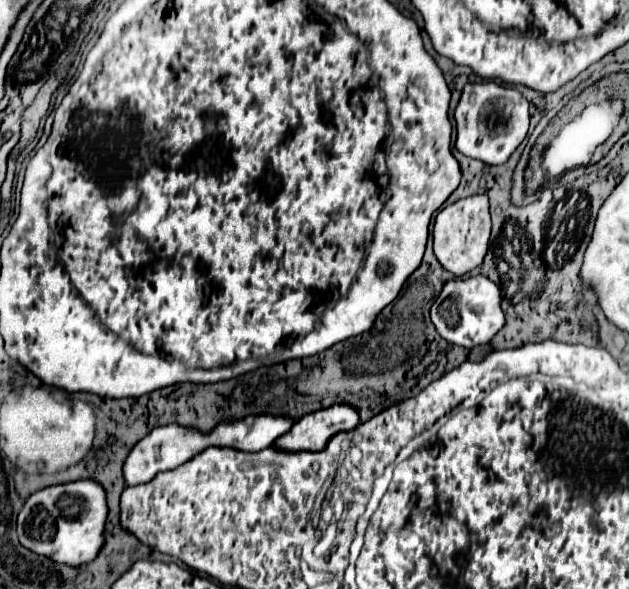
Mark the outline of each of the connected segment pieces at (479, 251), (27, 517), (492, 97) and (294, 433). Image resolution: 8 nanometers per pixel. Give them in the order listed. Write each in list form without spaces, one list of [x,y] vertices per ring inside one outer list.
[[[486,195],[458,199],[456,203],[444,207],[436,215],[434,253],[440,259],[440,263],[456,277],[462,277],[468,271],[472,271],[474,267],[482,265],[482,259],[484,259],[488,247],[490,247],[490,213],[488,213]]]
[[[80,479],[72,483],[60,483],[36,491],[26,499],[18,515],[20,543],[54,563],[66,563],[68,567],[80,567],[98,557],[98,551],[106,543],[106,493],[94,479]]]
[[[494,81],[468,83],[462,91],[460,103],[454,113],[456,119],[456,149],[466,157],[480,159],[488,165],[500,165],[510,159],[516,147],[524,141],[528,133],[530,113],[528,101],[520,91],[512,87],[502,87]]]
[[[348,403],[330,405],[322,411],[314,411],[310,415],[304,415],[298,423],[294,423],[294,427],[286,435],[276,439],[274,445],[284,451],[322,451],[332,435],[336,435],[338,431],[350,431],[358,423],[360,423],[360,417],[358,417],[356,407],[348,407]]]

